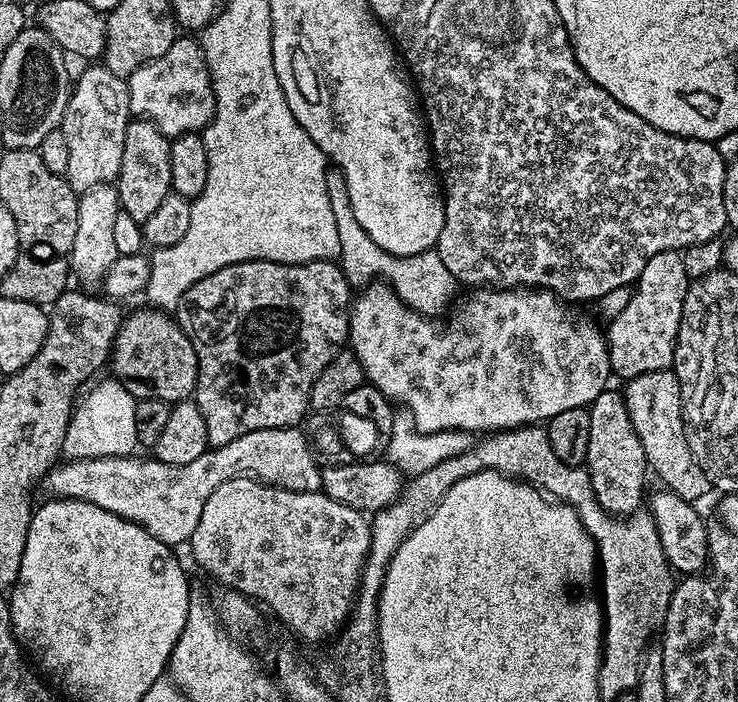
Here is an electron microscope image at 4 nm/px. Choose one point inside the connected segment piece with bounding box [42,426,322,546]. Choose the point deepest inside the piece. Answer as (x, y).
(166, 500)

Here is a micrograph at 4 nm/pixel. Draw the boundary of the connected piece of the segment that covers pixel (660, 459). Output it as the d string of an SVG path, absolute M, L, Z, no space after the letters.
M675 371L647 372L635 376L623 387L624 405L630 414L630 422L634 422L642 450L646 450L649 469L654 476L656 472L667 491L678 494L678 498L683 500L700 502L710 492L710 485L702 466L698 466L684 433L684 405L680 394L680 379Z

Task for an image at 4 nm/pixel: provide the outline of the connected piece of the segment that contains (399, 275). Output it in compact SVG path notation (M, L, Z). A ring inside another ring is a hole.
M329 167L326 174L326 194L330 200L330 206L334 209L334 226L336 227L336 246L338 249L338 263L344 272L344 277L348 279L349 285L352 286L367 286L373 282L379 281L381 278L388 278L392 271L396 268L396 281L391 281L390 286L395 289L400 299L404 301L408 307L420 313L421 316L430 316L433 318L439 317L440 311L444 307L447 309L453 303L452 295L458 289L458 282L450 274L450 270L441 267L438 272L438 257L435 251L420 252L417 256L397 256L390 255L386 250L382 250L382 246L378 246L374 242L374 238L370 238L370 234L366 234L366 230L362 230L362 226L358 226L358 218L354 218L354 210L350 206L350 194L346 190L346 178L342 174L342 170L338 167ZM416 264L417 280L408 280L412 276L412 267ZM437 272L440 275L440 280L435 280L432 275Z

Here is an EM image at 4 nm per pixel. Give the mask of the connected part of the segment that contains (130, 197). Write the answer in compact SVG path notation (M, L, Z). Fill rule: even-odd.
M139 118L129 119L126 126L126 143L122 146L122 170L114 181L114 187L120 207L134 222L141 226L158 210L158 205L166 199L166 194L172 191L170 182L170 140L163 136L149 120Z

